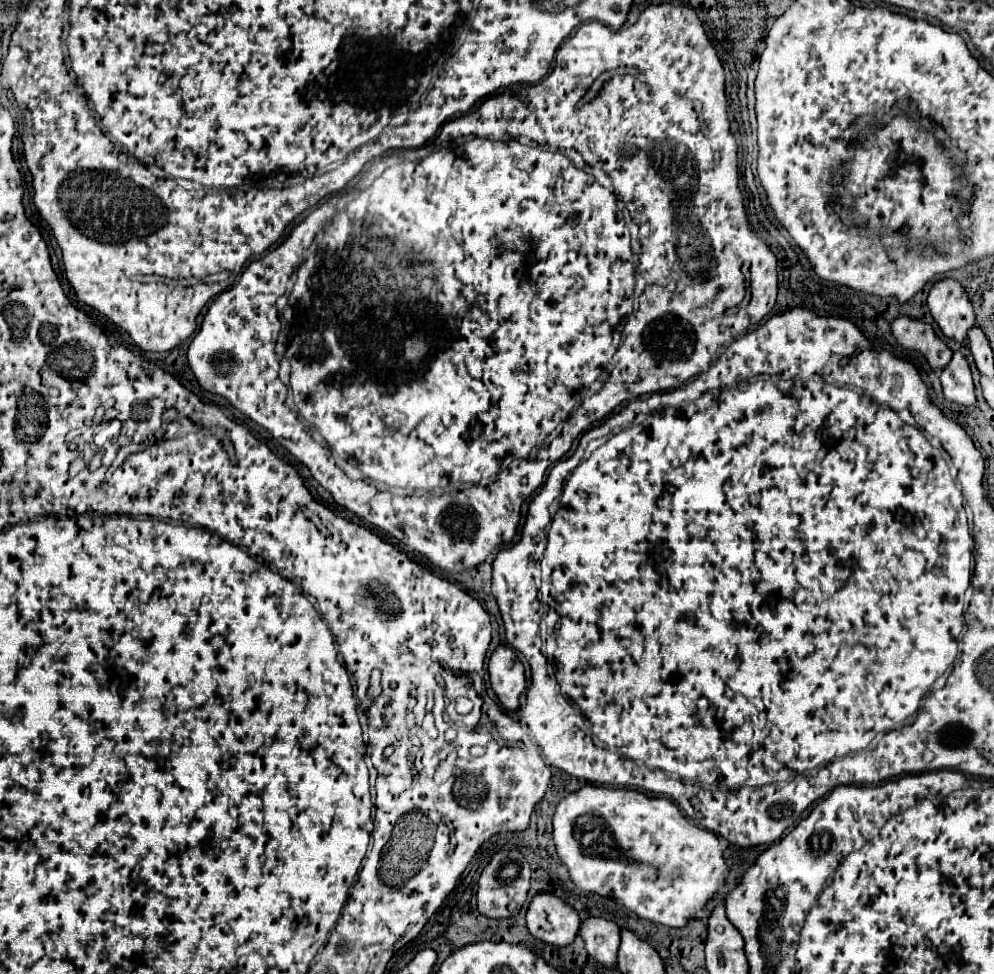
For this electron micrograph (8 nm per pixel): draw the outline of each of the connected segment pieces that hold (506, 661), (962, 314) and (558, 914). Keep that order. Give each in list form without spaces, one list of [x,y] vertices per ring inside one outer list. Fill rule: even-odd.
[[[499,645],[489,659],[489,677],[491,687],[507,711],[515,711],[519,707],[519,697],[527,687],[525,669],[517,659],[515,651]]]
[[[943,279],[935,283],[929,291],[927,305],[945,337],[957,343],[967,339],[967,331],[975,325],[975,313],[963,287],[957,281]]]
[[[539,893],[529,905],[529,933],[553,947],[569,947],[577,937],[579,925],[581,919],[577,911],[549,893]]]

